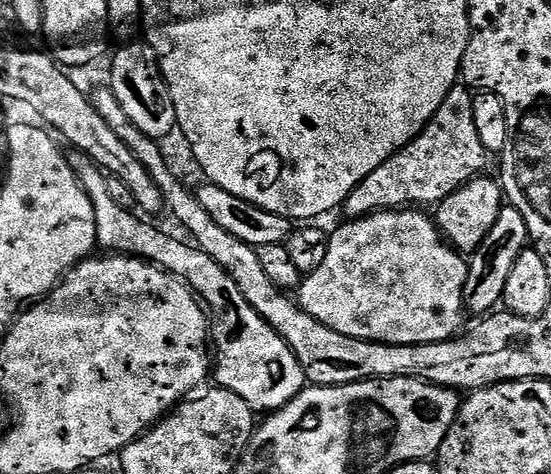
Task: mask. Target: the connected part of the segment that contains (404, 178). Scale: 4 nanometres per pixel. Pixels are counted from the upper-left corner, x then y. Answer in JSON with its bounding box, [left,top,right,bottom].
[342,83,488,219]

